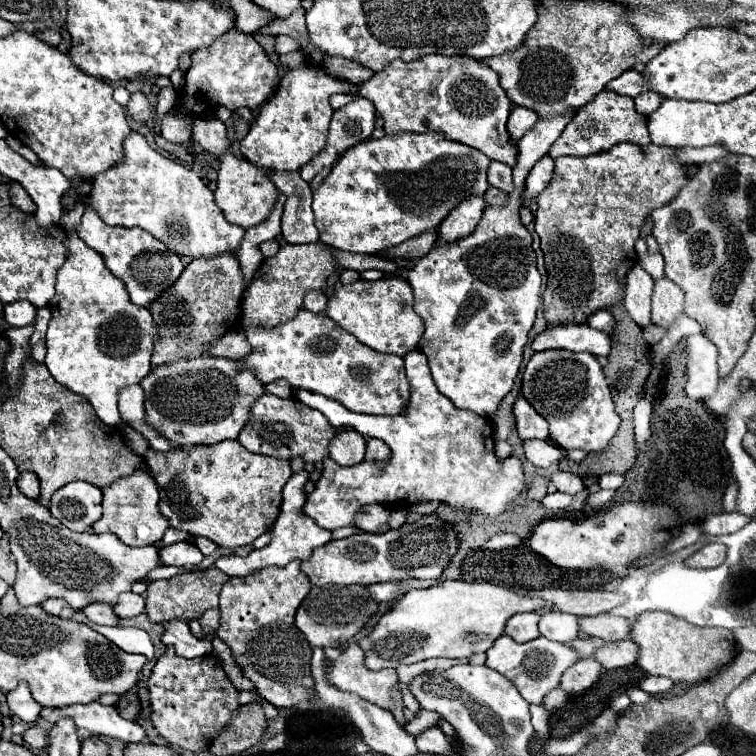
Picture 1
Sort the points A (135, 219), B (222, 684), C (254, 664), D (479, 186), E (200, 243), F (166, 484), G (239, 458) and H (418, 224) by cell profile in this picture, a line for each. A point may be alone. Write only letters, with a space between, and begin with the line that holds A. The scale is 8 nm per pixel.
A E
B
C
D H
F G

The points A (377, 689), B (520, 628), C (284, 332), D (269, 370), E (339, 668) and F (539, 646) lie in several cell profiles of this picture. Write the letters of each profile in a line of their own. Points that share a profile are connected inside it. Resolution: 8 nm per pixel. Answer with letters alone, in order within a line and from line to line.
A E
B
C D
F

